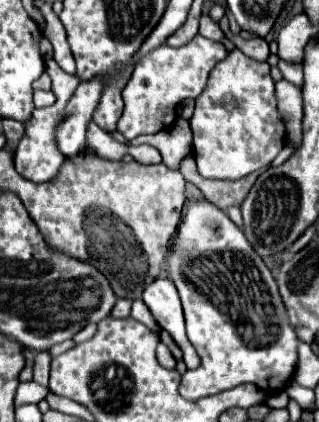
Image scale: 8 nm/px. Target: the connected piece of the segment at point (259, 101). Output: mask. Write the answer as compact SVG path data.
M232 49L228 57L212 69L208 89L196 99L190 125L194 133L194 159L202 177L240 179L268 167L286 145L270 65L246 57L240 49Z

